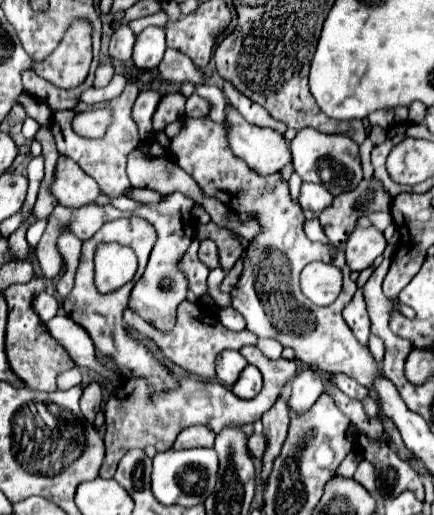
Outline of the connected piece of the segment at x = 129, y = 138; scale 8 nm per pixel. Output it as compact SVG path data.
M129 82L129 86L125 88L125 92L123 92L119 98L115 98L115 100L103 104L105 108L111 108L111 112L113 112L111 126L107 128L107 132L105 132L103 138L83 138L83 136L79 136L79 134L73 132L71 120L73 120L73 116L75 116L77 112L81 112L81 106L77 106L75 112L57 112L57 114L53 114L53 120L51 120L51 124L49 124L49 128L51 128L53 136L55 136L59 154L69 156L71 160L75 160L75 162L81 166L81 170L83 170L85 174L89 174L89 176L101 186L101 190L103 190L109 198L121 196L123 190L131 186L131 184L129 184L129 178L127 178L127 174L125 174L125 160L127 160L127 156L129 156L129 154L139 146L139 142L141 142L141 140L139 140L139 134L137 134L137 124L133 124L133 118L129 116L129 110L133 108L133 100L137 98L137 94L139 94L137 86Z

